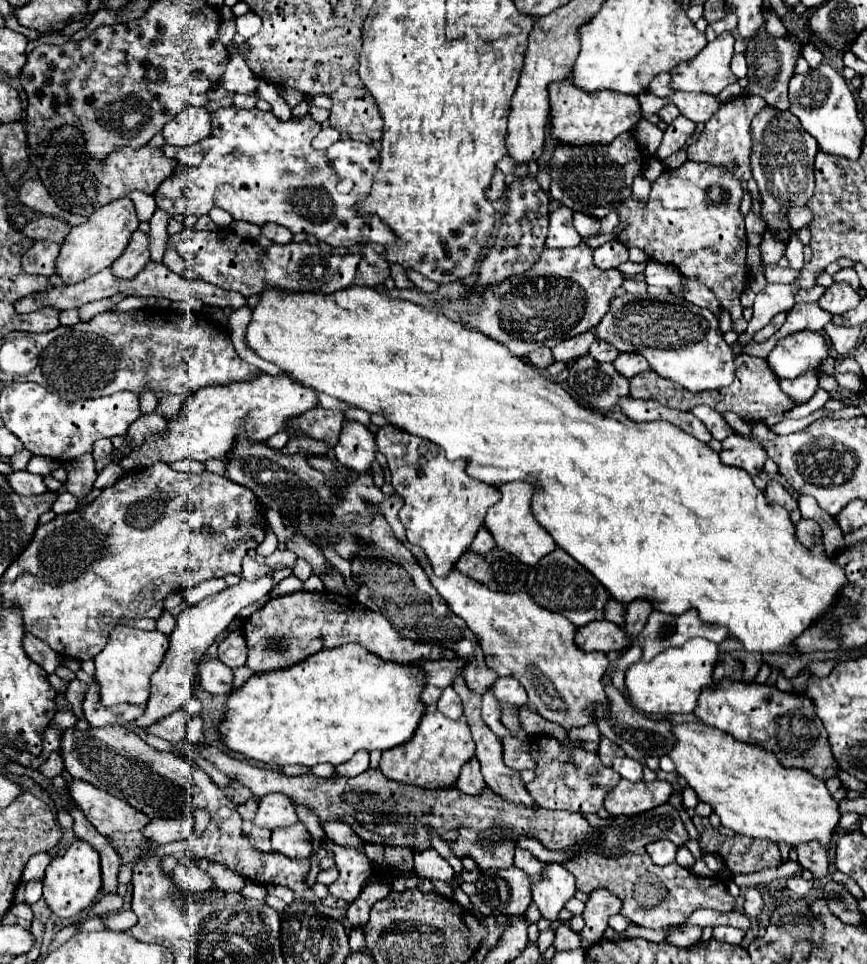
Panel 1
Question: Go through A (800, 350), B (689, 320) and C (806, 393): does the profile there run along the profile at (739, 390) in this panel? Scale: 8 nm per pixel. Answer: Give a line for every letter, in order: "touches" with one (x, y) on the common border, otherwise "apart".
A: touches (772, 369)
B: touches (709, 389)
C: touches (786, 393)

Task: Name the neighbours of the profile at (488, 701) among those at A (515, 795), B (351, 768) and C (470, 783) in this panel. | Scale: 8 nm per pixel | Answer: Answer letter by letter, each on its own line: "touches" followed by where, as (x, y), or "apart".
A: touches (483, 720)
B: apart
C: apart

